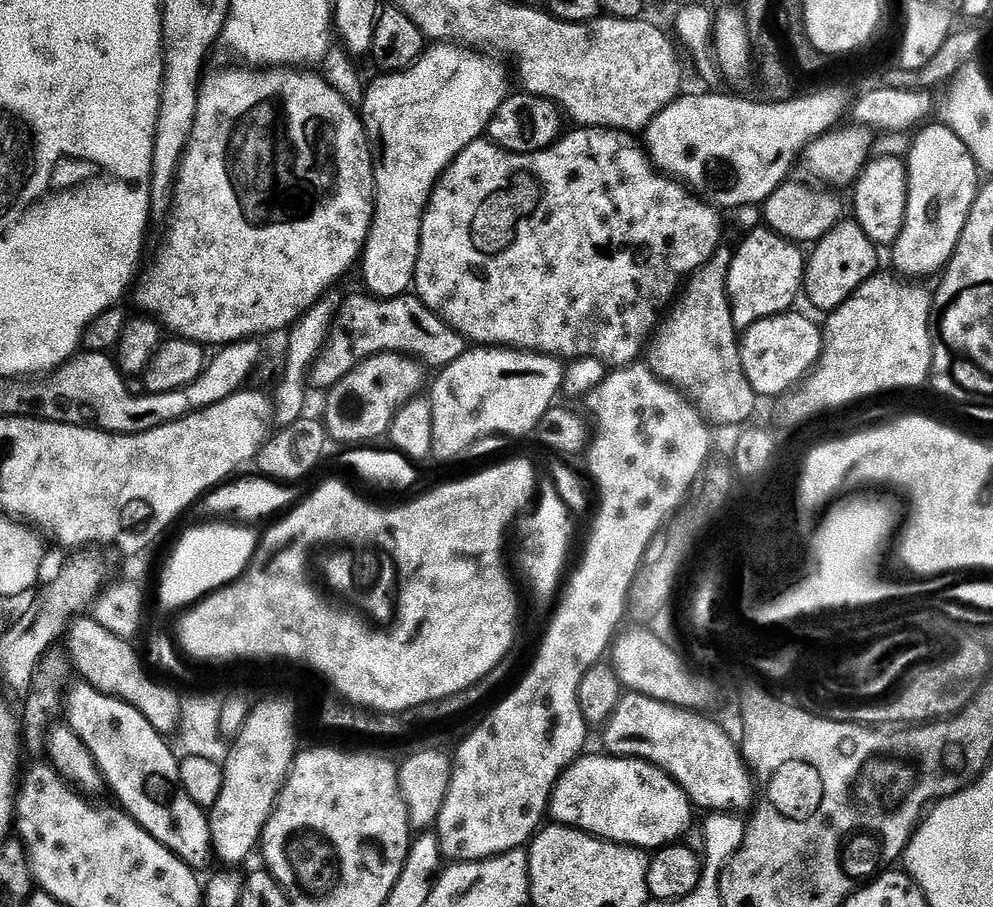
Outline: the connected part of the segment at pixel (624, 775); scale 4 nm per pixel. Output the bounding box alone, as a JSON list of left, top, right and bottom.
[547,754,694,850]

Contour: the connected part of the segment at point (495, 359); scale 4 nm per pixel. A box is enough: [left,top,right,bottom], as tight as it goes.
[432,346,565,460]

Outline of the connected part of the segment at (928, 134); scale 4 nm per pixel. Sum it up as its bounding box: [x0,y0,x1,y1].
[890,122,977,277]

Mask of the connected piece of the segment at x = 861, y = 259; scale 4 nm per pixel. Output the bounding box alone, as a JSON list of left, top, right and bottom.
[803,218,878,314]

